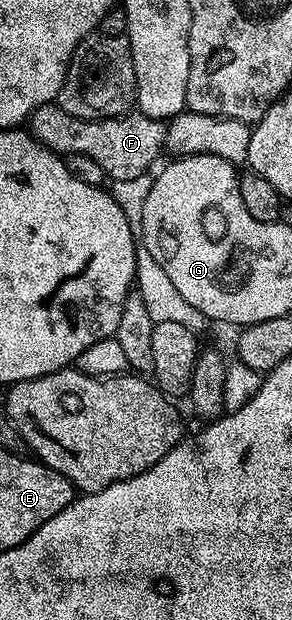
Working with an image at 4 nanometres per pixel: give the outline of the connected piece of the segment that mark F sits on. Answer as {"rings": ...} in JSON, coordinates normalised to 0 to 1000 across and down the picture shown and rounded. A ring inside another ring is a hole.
{"rings":[[[192,166],[123,174],[92,195],[92,206],[137,232],[161,235],[212,253],[295,252],[339,261],[339,268],[353,268],[363,285],[377,292],[476,289],[534,261],[538,250],[555,250],[565,234],[565,200],[514,187],[432,184],[394,187],[380,194],[274,194],[199,174]]]}

